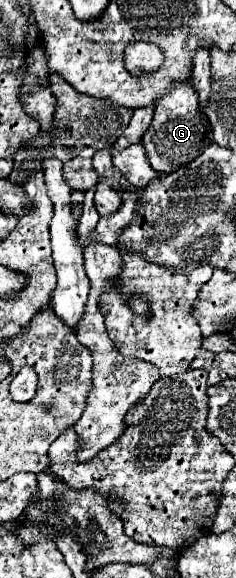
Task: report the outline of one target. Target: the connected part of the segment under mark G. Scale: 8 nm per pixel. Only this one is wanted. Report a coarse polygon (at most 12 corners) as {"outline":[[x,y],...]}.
{"outline":[[173,83],[143,135],[157,173],[191,163],[207,145],[199,97]]}

